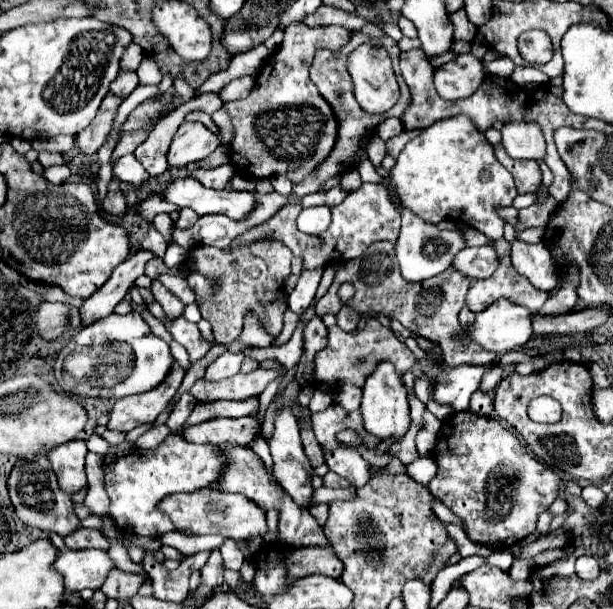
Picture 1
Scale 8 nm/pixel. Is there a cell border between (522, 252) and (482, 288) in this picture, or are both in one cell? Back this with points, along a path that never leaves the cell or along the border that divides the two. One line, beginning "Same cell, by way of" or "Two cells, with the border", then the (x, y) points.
Two cells, with the border (512, 242), (510, 260), (517, 273), (529, 279), (533, 287), (551, 293)

